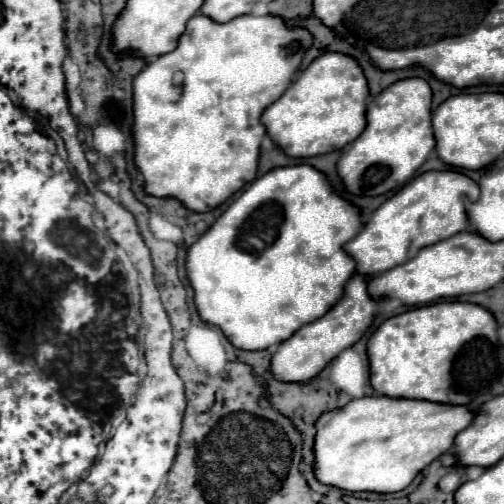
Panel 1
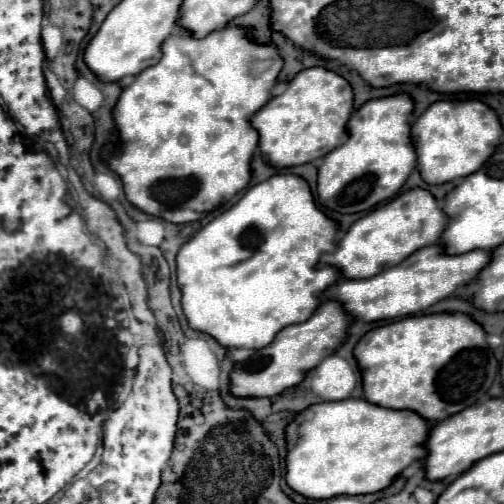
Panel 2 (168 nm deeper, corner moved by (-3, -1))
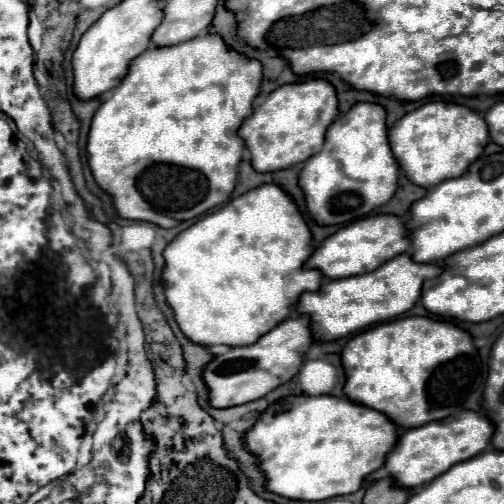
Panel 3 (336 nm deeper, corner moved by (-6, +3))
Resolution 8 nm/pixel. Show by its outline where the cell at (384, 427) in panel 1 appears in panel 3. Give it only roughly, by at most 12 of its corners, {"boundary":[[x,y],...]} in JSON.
{"boundary":[[284,396],[244,434],[266,490],[362,486],[396,424],[334,396]]}

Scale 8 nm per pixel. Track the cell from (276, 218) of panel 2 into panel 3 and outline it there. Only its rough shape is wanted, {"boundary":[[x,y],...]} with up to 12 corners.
{"boundary":[[276,184],[162,252],[166,304],[200,346],[254,344],[320,272]]}

